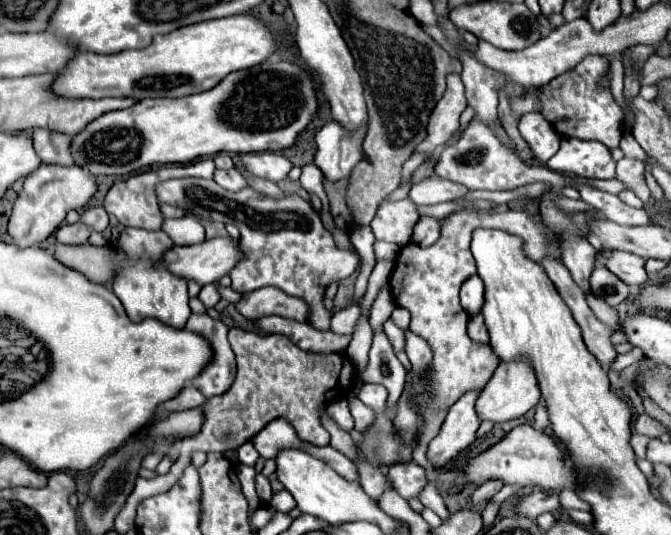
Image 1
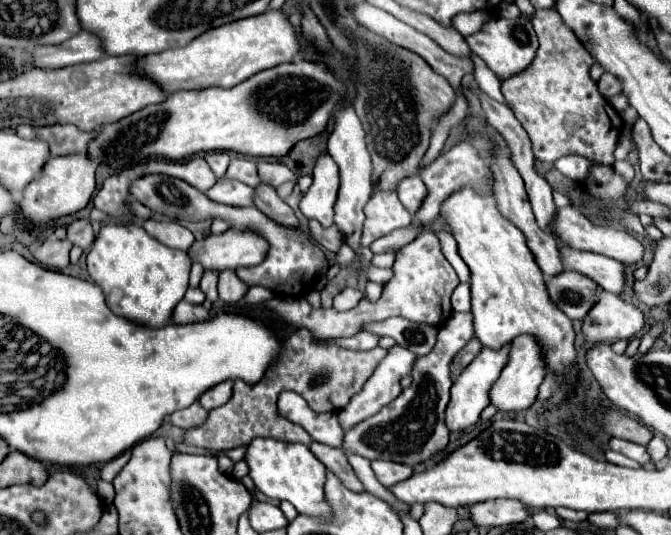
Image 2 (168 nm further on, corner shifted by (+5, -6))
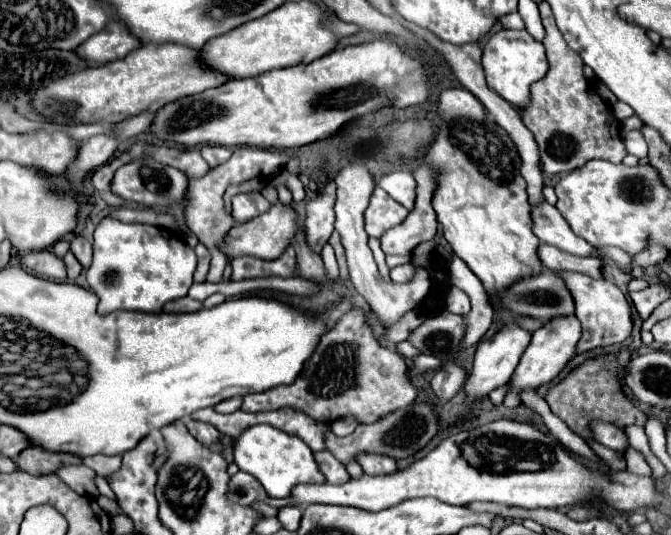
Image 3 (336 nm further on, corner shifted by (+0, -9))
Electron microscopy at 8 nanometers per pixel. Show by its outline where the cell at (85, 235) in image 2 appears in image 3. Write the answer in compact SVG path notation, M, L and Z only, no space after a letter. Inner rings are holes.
M81 235L71 239L71 253L77 257L77 261L83 265L83 269L87 269L91 265L91 243L85 241Z

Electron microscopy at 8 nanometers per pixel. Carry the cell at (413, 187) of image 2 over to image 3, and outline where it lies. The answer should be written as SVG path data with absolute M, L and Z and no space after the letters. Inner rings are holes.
M393 171L379 179L379 187L383 187L397 203L405 209L413 209L415 205L415 179L409 171Z

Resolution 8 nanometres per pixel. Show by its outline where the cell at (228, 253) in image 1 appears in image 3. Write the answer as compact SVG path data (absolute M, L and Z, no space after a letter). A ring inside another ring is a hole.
M277 201L275 205L271 205L271 209L267 213L261 213L257 215L255 219L251 219L249 223L237 223L225 243L221 245L221 249L225 251L225 255L229 259L237 257L237 255L253 255L253 257L259 257L259 259L277 259L281 257L281 253L291 245L291 239L297 235L299 231L299 221L297 221L297 213L293 211L291 205L283 205L281 201Z

